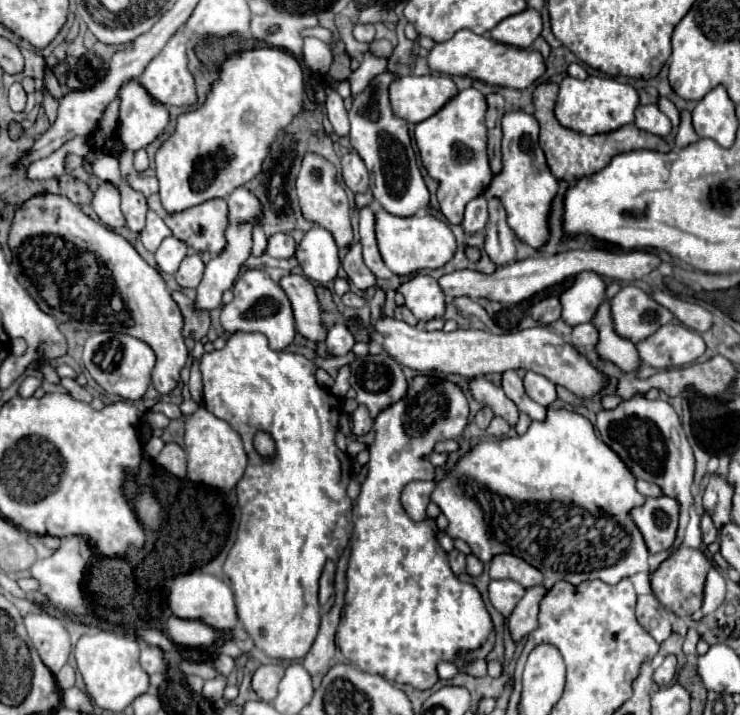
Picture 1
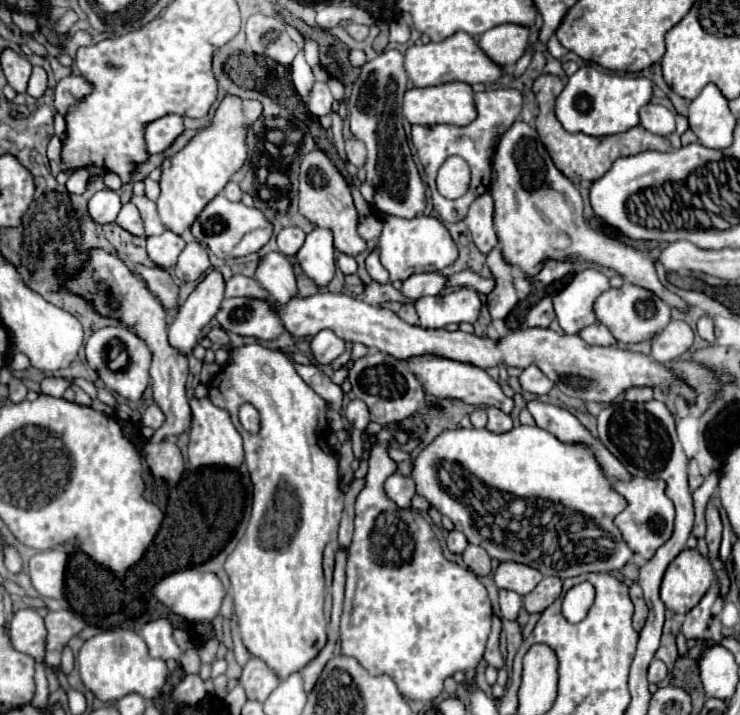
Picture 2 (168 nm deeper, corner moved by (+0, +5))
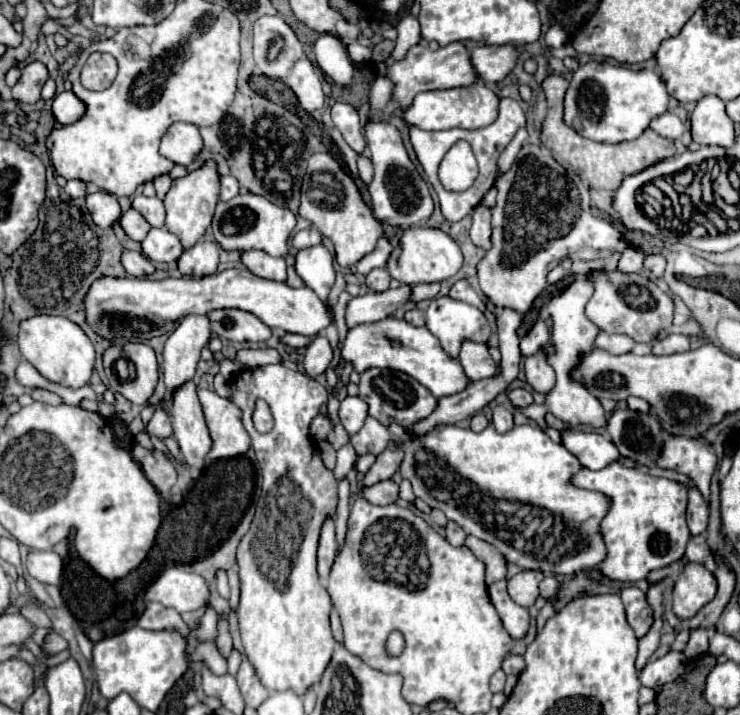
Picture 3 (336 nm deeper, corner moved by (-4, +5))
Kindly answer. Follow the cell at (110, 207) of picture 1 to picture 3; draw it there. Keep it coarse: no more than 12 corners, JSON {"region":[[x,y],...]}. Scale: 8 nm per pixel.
{"region":[[113,194],[87,196],[87,208],[99,228],[119,220],[121,208]]}

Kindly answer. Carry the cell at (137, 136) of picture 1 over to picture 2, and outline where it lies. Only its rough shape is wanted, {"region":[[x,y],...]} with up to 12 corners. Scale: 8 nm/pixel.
{"region":[[163,116],[145,128],[151,154],[161,154],[183,134],[183,118]]}

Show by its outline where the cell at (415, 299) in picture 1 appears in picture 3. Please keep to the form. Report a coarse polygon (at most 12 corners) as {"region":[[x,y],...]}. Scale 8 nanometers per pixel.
{"region":[[451,296],[433,298],[427,328],[457,358],[463,338],[487,342],[485,314]]}

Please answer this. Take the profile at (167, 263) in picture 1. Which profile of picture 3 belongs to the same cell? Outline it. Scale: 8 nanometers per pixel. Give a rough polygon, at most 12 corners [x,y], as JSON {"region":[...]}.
{"region":[[151,228],[141,246],[153,262],[175,262],[183,252],[167,228]]}

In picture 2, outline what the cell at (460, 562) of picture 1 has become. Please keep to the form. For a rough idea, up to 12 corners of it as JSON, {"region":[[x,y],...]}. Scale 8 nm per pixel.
{"region":[[459,530],[447,536],[447,548],[453,554],[463,554],[467,538]]}

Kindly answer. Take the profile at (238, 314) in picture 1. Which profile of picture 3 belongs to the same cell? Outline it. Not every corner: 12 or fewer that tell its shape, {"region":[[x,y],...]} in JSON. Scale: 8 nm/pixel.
{"region":[[209,312],[211,328],[233,342],[265,342],[271,328],[255,314]]}

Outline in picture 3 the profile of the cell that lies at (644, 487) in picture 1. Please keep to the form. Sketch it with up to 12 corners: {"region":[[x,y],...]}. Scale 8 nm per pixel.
{"region":[[565,428],[563,446],[589,470],[619,460],[603,434]]}

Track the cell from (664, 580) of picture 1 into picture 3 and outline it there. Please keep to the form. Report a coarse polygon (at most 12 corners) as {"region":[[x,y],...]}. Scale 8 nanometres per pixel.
{"region":[[689,562],[673,586],[673,612],[693,618],[717,592],[715,576]]}

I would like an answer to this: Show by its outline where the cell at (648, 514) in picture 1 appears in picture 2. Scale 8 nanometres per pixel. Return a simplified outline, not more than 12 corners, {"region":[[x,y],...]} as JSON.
{"region":[[611,480],[627,500],[615,518],[643,560],[673,534],[675,508],[663,482]]}

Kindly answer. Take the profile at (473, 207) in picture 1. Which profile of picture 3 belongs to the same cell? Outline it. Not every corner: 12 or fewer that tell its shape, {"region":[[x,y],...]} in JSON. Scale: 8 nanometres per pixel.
{"region":[[483,204],[473,210],[469,230],[475,246],[491,248],[491,210]]}

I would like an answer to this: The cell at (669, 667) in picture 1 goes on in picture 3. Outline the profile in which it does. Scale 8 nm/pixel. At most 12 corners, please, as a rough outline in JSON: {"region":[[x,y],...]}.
{"region":[[671,650],[639,672],[643,686],[659,688],[683,674],[685,654]]}

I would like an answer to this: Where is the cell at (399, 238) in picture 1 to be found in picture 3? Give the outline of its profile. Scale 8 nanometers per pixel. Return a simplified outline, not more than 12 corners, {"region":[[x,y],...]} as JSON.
{"region":[[411,226],[387,270],[401,284],[441,282],[463,266],[457,242]]}

